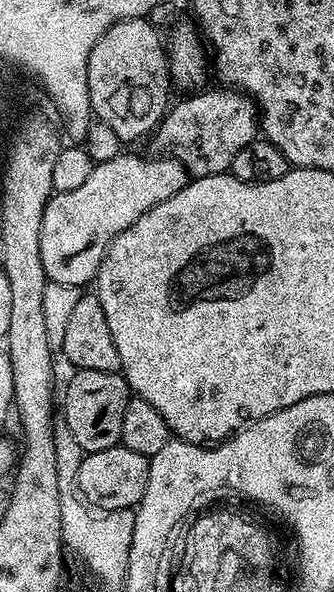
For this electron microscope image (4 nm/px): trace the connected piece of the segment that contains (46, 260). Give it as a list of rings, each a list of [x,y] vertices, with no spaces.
[[[121,154],[95,165],[90,178],[86,178],[82,186],[77,186],[75,190],[69,192],[55,193],[42,214],[40,245],[45,277],[51,283],[75,288],[85,286],[84,284],[91,285],[100,270],[100,264],[108,252],[108,247],[112,245],[117,234],[126,230],[138,218],[142,218],[142,214],[146,214],[154,206],[166,202],[166,198],[174,198],[174,194],[178,194],[178,190],[185,188],[188,183],[190,183],[188,169],[179,160],[167,154],[156,154],[153,160],[148,156]]]

